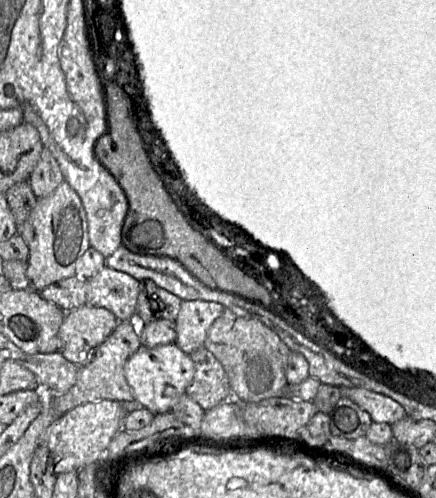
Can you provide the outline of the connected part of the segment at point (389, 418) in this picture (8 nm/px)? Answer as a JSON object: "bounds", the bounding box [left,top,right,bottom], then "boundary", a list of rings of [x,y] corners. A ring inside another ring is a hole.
{"bounds":[339,388,406,425],"boundary":[[[339,388],[341,388],[342,398],[350,400],[366,411],[373,423],[392,425],[406,417],[403,407],[387,397],[361,388]]]}

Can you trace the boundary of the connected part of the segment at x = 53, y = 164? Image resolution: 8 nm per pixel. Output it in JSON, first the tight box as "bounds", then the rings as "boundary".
{"bounds":[28,148,63,198],"boundary":[[[44,148],[28,181],[36,198],[50,195],[63,181],[60,167],[51,152]]]}

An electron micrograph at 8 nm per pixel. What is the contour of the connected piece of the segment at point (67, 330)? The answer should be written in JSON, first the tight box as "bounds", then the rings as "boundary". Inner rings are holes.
{"bounds":[58,304,118,367],"boundary":[[[87,304],[65,312],[58,332],[58,352],[77,367],[86,366],[92,361],[97,348],[114,331],[118,322],[110,311]]]}

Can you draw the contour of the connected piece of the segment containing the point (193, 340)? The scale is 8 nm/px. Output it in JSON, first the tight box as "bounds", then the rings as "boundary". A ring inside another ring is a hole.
{"bounds":[174,300,224,355],"boundary":[[[182,300],[174,321],[176,326],[174,344],[187,355],[203,347],[211,325],[224,309],[215,302]]]}

